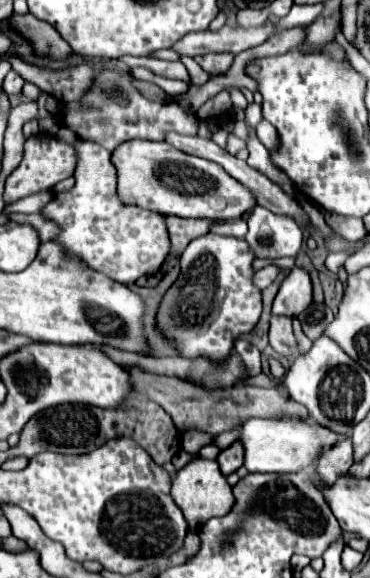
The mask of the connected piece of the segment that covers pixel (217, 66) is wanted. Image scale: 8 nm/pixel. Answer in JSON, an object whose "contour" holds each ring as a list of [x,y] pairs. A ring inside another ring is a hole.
{"contour":[[[204,54],[200,58],[194,58],[208,74],[218,74],[218,72],[226,72],[232,62],[234,62],[234,54]]]}

